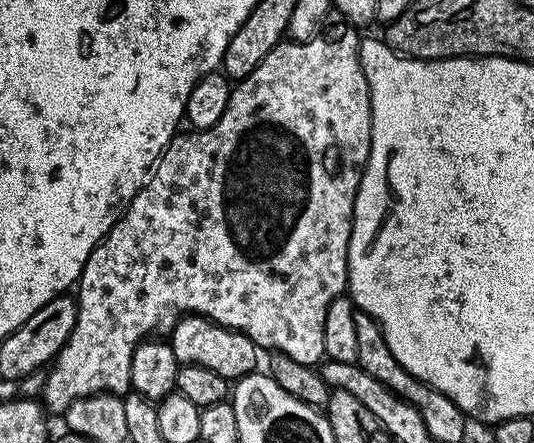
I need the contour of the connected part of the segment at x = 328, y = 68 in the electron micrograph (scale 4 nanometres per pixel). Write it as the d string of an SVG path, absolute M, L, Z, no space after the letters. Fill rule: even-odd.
M344 28L348 29L342 30L337 37L318 35L309 41L281 41L268 52L262 63L258 63L250 76L235 82L226 103L226 111L222 111L222 119L218 119L214 127L181 132L172 138L144 186L136 192L136 197L118 218L116 225L88 257L86 267L80 273L80 293L76 297L78 319L74 323L74 331L70 331L70 339L48 369L46 387L42 394L45 410L52 412L53 409L56 415L60 415L70 407L70 403L95 393L123 395L129 392L132 388L130 363L134 359L137 345L149 335L171 334L172 328L180 322L182 315L207 317L209 321L216 321L227 329L238 329L261 350L285 353L290 355L290 359L298 359L298 363L316 367L325 360L322 331L326 323L326 311L333 299L345 292L348 283L348 244L352 234L354 199L368 162L372 142L372 95L368 91L368 80L360 66L362 37L361 34L356 34L359 32L355 28Z

